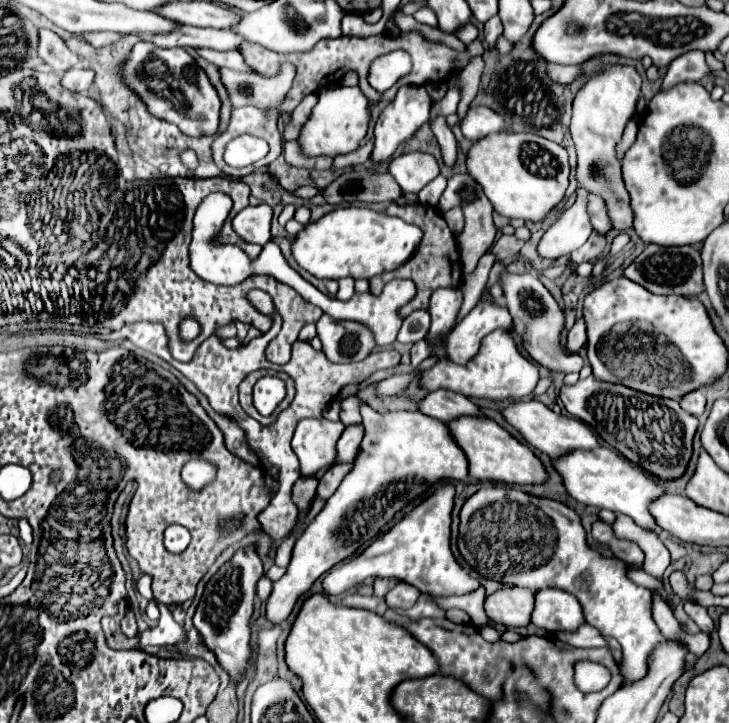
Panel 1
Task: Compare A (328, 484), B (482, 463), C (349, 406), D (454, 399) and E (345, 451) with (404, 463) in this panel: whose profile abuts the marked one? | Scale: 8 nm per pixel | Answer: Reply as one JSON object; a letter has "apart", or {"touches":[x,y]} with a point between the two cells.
{"A":{"touches":[342,479]},"B":{"touches":[459,447]},"C":{"touches":[359,411]},"D":{"touches":[432,417]},"E":{"touches":[361,440]}}

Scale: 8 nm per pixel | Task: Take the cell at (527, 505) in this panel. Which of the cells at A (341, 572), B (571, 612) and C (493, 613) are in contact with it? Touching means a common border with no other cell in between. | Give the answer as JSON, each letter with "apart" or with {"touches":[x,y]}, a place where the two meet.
{"A":{"touches":[476,576]},"B":{"touches":[569,593]},"C":{"touches":[520,586]}}

